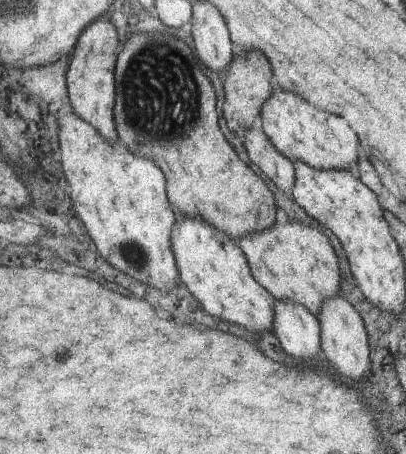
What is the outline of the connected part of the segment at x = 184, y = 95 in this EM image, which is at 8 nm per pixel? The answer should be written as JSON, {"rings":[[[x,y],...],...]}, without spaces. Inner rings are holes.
{"rings":[[[134,30],[124,42],[116,60],[116,123],[120,141],[127,142],[127,147],[133,150],[133,154],[153,158],[164,171],[168,198],[178,216],[185,215],[191,219],[202,217],[205,223],[216,227],[238,243],[250,233],[265,231],[274,226],[277,216],[275,194],[239,158],[235,148],[221,132],[215,88],[211,80],[203,74],[199,60],[191,52],[191,48],[172,32],[149,33]]]}

